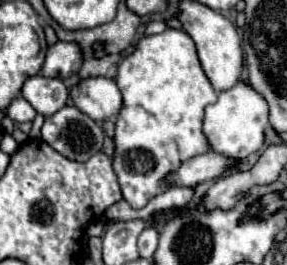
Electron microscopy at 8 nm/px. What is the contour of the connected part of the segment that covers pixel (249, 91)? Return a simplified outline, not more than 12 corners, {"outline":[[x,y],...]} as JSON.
{"outline":[[239,80],[205,108],[211,150],[245,160],[263,144],[269,106]]}

